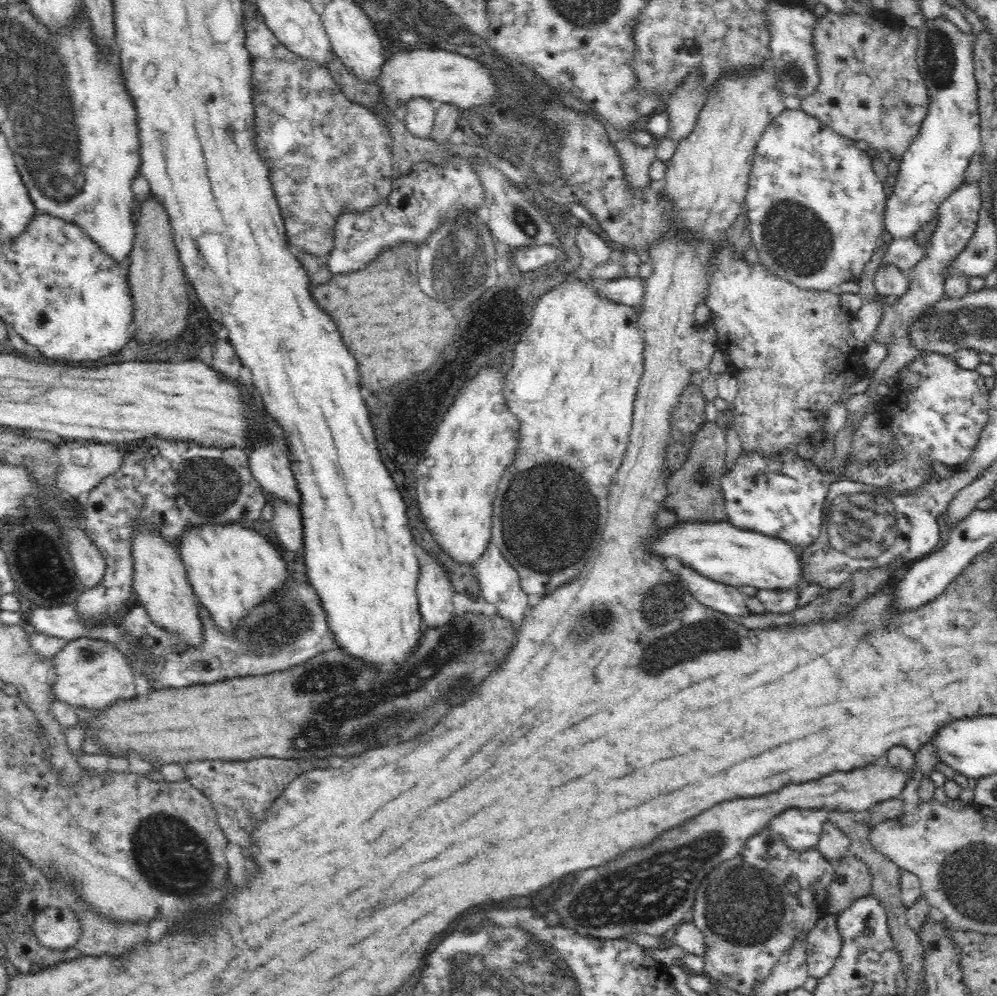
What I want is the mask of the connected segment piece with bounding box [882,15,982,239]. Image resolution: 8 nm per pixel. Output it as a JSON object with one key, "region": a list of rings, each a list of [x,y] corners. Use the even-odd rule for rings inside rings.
{"region":[[[944,15],[936,18],[923,16],[922,24],[917,27],[917,64],[927,82],[930,104],[919,134],[908,150],[900,158],[900,170],[893,192],[887,197],[882,216],[883,232],[893,239],[909,239],[928,226],[935,218],[940,204],[956,189],[964,184],[964,172],[970,158],[981,146],[981,116],[978,102],[978,83],[975,80],[976,61],[974,61],[974,42],[970,34],[962,32],[952,20]]]}

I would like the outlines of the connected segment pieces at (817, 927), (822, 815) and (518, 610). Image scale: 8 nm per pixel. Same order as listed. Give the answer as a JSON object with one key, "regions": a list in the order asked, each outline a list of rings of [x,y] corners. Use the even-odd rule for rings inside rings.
{"regions":[[[[823,913],[807,932],[807,963],[809,975],[821,979],[830,972],[838,958],[842,939],[836,926],[837,915]]],[[[788,806],[768,822],[768,828],[777,835],[782,837],[782,840],[788,845],[788,848],[794,852],[803,853],[817,849],[819,845],[822,827],[827,820],[826,808],[808,808],[806,806]]],[[[488,540],[484,553],[472,565],[477,571],[484,600],[494,604],[502,616],[521,625],[528,594],[522,586],[519,572],[502,555],[499,546]]]]}

